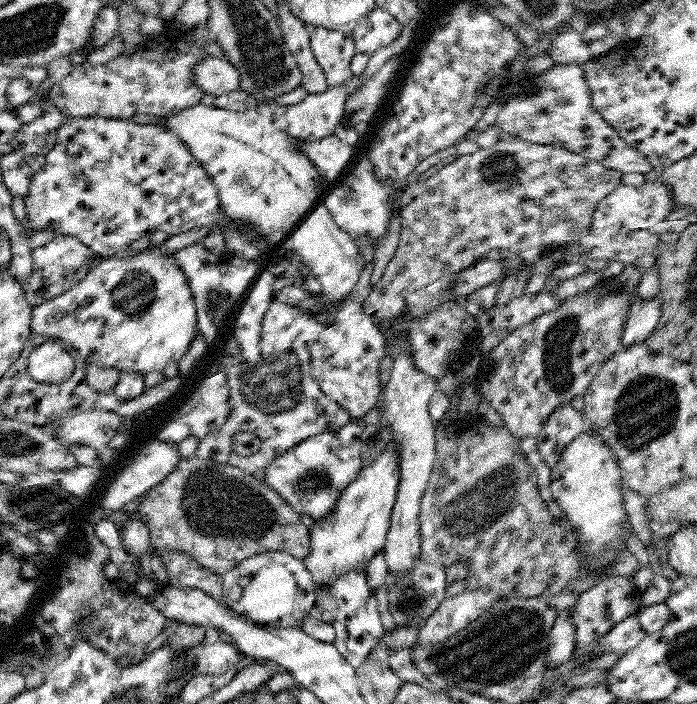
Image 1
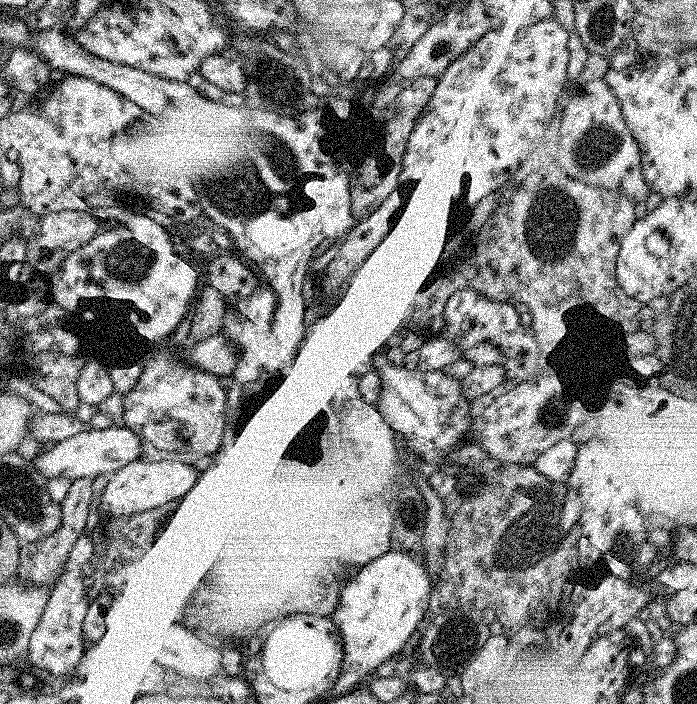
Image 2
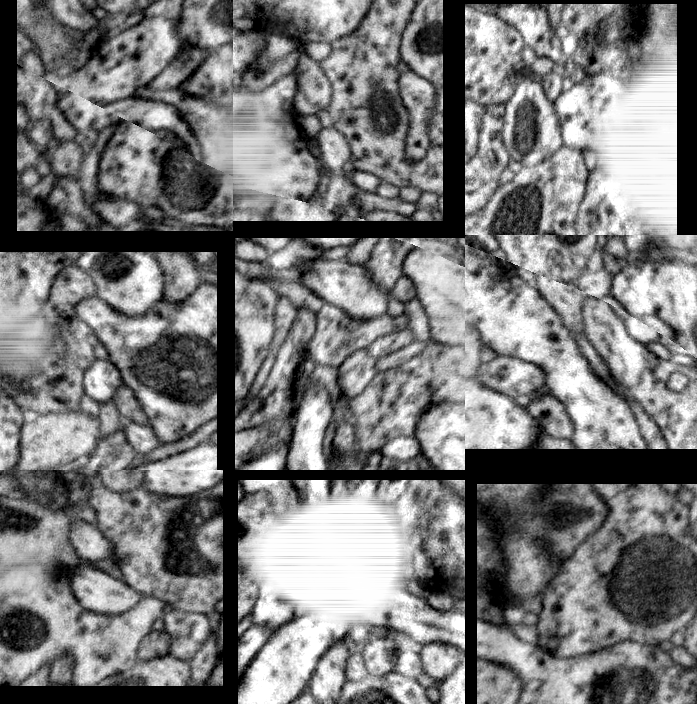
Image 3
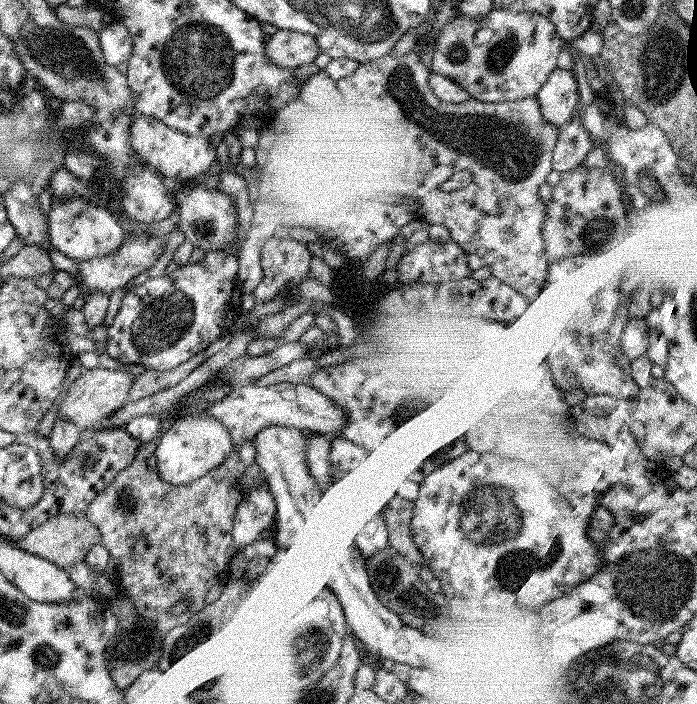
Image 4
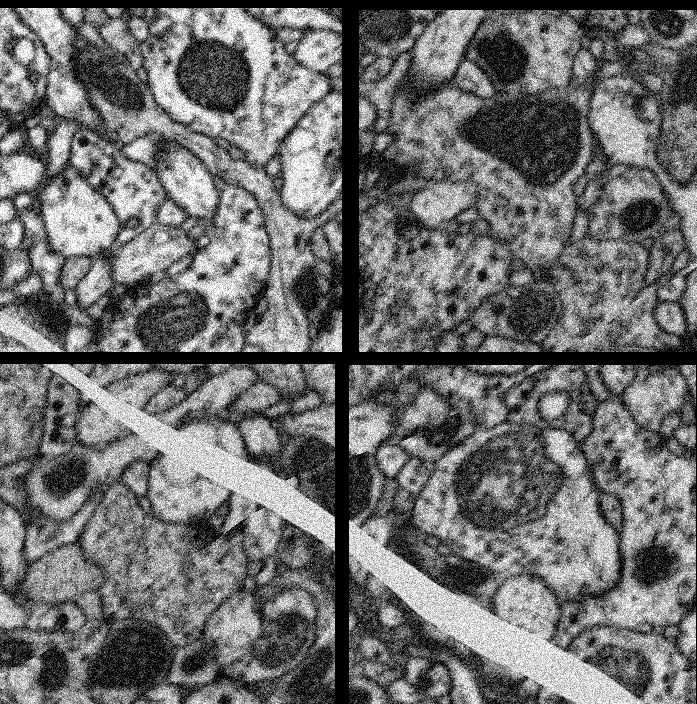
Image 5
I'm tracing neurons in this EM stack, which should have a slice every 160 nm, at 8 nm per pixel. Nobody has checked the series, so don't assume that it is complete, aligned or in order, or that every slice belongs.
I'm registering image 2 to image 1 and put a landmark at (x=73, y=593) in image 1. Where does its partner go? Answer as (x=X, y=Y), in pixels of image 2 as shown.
(x=41, y=614)

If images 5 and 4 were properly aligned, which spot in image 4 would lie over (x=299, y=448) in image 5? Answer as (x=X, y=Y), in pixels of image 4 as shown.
(x=292, y=431)

